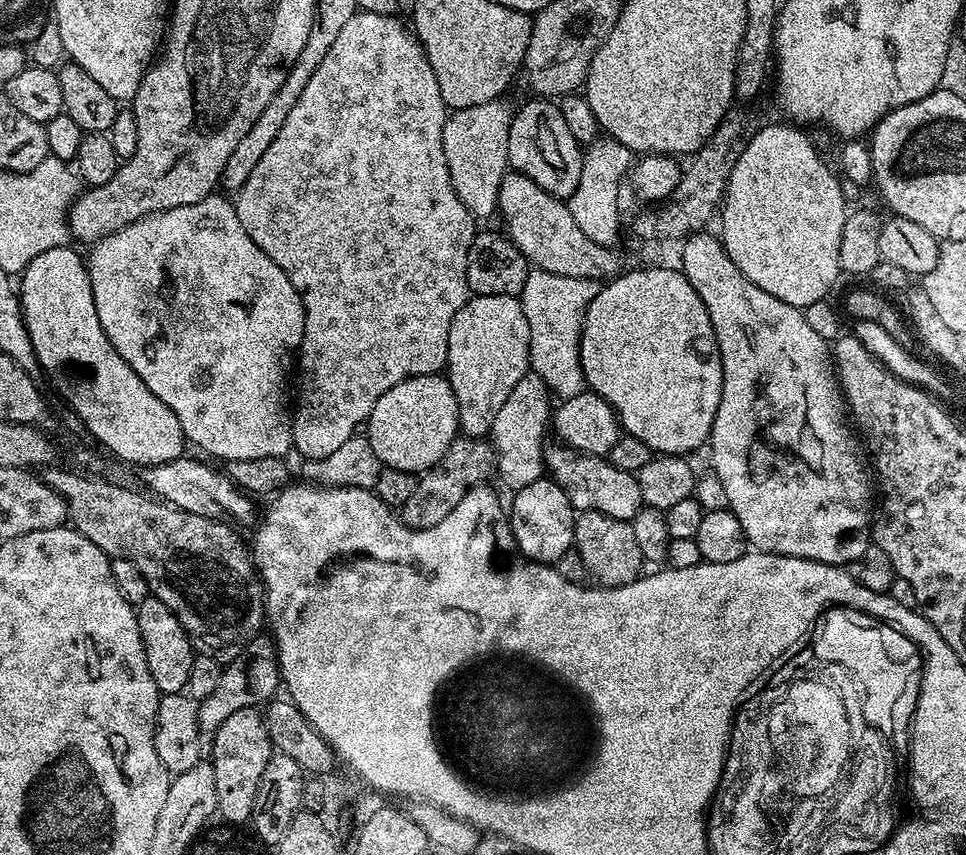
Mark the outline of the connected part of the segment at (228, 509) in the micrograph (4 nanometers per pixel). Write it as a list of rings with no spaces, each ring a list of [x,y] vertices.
[[[183,456],[164,464],[145,465],[139,469],[140,480],[149,493],[182,511],[237,525],[253,523],[255,514],[256,517],[258,514],[253,499],[243,489],[237,488],[225,471],[218,471],[206,464],[207,461],[201,461]]]

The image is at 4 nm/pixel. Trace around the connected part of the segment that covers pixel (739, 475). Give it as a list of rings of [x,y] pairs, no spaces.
[[[719,239],[706,241],[704,248],[698,249],[693,254],[692,264],[696,269],[690,272],[690,276],[697,285],[702,286],[700,296],[704,301],[711,301],[712,291],[719,284],[724,284],[720,288],[720,316],[718,312],[718,331],[716,333],[724,377],[722,378],[722,394],[718,402],[718,414],[714,414],[714,422],[712,423],[710,437],[712,464],[710,464],[710,468],[711,471],[718,474],[718,478],[722,478],[722,486],[726,486],[728,511],[736,515],[738,522],[742,522],[742,530],[746,534],[749,545],[757,552],[773,552],[779,556],[806,558],[814,562],[837,566],[855,565],[864,557],[864,552],[872,540],[874,480],[870,475],[870,468],[866,463],[861,441],[858,439],[857,433],[850,423],[849,413],[846,411],[846,401],[843,392],[840,391],[840,381],[836,374],[829,341],[818,338],[818,333],[806,323],[801,309],[790,306],[786,302],[774,298],[774,294],[766,294],[766,290],[754,286],[754,282],[750,282],[750,278],[746,278],[746,274],[742,274],[742,270],[738,270],[738,266],[734,266],[734,262],[726,254],[724,245]]]

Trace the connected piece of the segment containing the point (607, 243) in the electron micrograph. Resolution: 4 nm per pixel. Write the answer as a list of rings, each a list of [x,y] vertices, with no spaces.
[[[604,134],[587,145],[583,154],[582,174],[578,178],[577,189],[566,201],[568,209],[590,242],[603,248],[615,249],[620,240],[620,183],[633,167],[634,153],[622,146],[622,142]]]

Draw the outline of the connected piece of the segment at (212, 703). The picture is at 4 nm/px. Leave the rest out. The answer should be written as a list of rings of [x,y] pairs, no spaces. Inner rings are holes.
[[[261,634],[250,641],[242,654],[222,667],[222,678],[218,678],[218,687],[210,694],[210,698],[199,701],[197,722],[201,733],[212,734],[230,714],[247,708],[259,709],[277,695],[276,687],[281,687],[280,663],[276,660],[276,645],[267,635]]]

